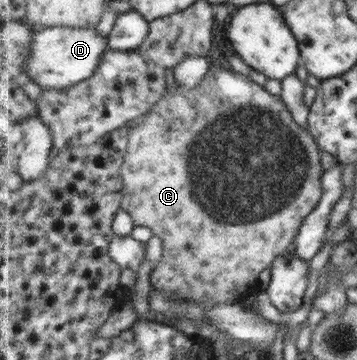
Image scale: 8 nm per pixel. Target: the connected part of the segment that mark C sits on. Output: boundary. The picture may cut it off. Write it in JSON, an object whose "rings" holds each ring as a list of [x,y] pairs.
{"rings":[[[212,66],[211,71],[207,77],[203,78],[203,81],[198,86],[195,86],[191,89],[185,89],[183,84],[180,84],[175,79],[176,86],[172,93],[166,93],[151,109],[147,112],[142,118],[144,119],[140,124],[137,124],[137,127],[131,125],[130,129],[130,142],[128,145],[128,150],[126,151],[125,161],[122,165],[122,180],[124,183],[124,198],[122,199],[122,208],[131,215],[134,219],[135,225],[141,225],[143,227],[148,227],[151,229],[154,235],[159,236],[163,241],[163,254],[162,258],[159,261],[158,265],[154,268],[150,275],[150,285],[151,290],[165,290],[172,295],[172,298],[179,298],[184,300],[191,300],[192,302],[201,304],[202,306],[214,306],[220,303],[227,304],[227,301],[237,301],[237,299],[245,299],[249,294],[252,294],[253,289],[259,285],[259,275],[267,269],[267,267],[272,267],[275,261],[275,258],[279,257],[281,254],[285,254],[289,245],[295,241],[297,233],[299,233],[299,227],[303,225],[305,218],[317,207],[317,203],[321,201],[321,195],[323,195],[323,189],[321,189],[322,175],[324,174],[324,167],[321,165],[321,148],[315,142],[314,137],[311,133],[308,132],[307,128],[300,127],[300,124],[295,120],[295,115],[292,114],[292,111],[288,108],[288,105],[282,100],[280,96],[271,95],[265,87],[259,85],[255,80],[237,73],[232,69],[223,69],[220,66]]]}

